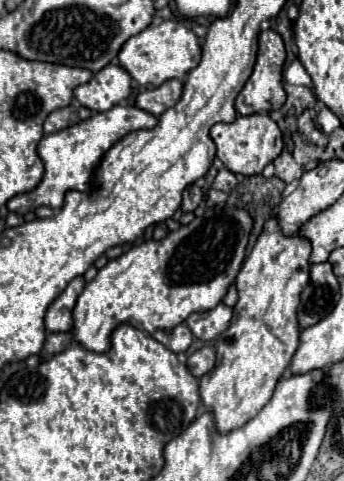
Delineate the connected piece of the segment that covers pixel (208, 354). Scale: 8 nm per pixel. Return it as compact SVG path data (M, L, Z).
M203 346L195 354L191 354L187 360L187 366L195 378L205 376L213 368L213 364L215 364L215 350L211 346Z

